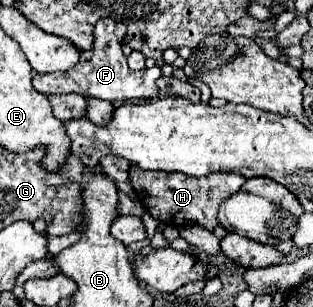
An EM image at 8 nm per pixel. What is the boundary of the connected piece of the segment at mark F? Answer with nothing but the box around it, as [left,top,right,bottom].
[32,17,162,102]

